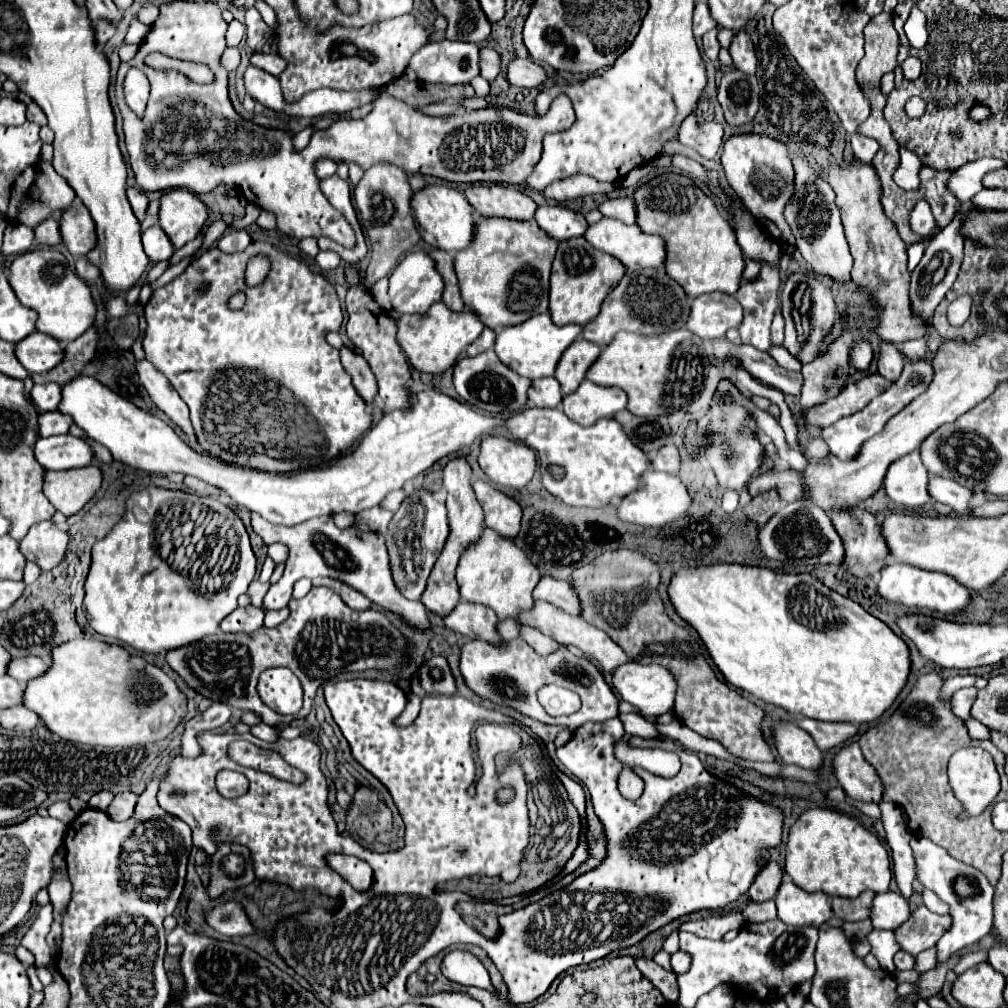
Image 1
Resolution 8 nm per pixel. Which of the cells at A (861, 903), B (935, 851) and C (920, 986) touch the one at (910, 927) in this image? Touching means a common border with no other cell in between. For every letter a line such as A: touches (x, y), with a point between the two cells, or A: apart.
A: apart
B: touches (946, 930)
C: apart

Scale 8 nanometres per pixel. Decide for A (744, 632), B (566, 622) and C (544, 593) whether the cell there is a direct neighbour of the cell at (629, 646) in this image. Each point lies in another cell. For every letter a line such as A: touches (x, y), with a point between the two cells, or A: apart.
A: touches (699, 638)
B: touches (607, 635)
C: touches (578, 596)

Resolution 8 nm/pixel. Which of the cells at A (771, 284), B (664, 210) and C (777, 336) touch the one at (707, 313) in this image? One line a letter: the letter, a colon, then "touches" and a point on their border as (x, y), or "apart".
A: touches (742, 309)
B: touches (713, 291)
C: apart

